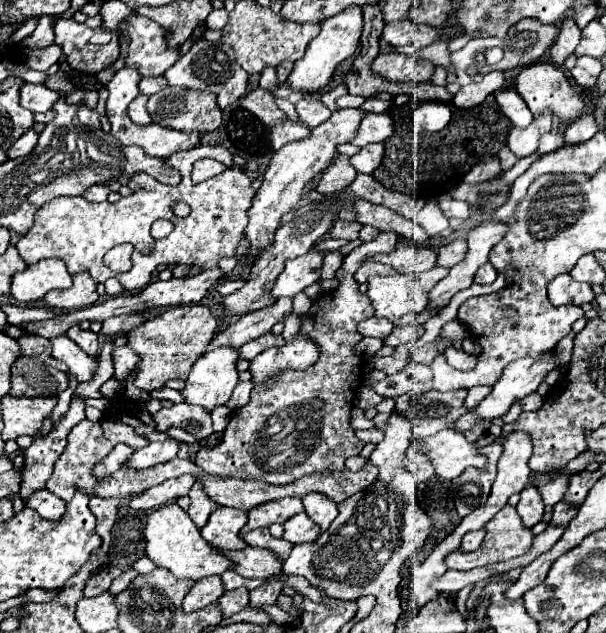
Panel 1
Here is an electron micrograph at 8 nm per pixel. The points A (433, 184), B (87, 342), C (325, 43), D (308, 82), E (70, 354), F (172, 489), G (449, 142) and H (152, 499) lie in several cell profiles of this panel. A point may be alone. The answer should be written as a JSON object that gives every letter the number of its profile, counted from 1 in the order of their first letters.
{"A":1,"B":2,"C":3,"D":3,"E":4,"F":5,"G":1,"H":5}

